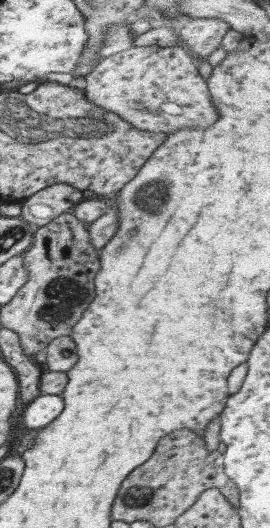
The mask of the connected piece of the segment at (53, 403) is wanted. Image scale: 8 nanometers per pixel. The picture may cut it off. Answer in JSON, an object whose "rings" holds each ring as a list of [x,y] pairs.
{"rings":[[[41,394],[28,404],[23,412],[24,423],[28,429],[43,428],[55,421],[63,410],[61,395]]]}

